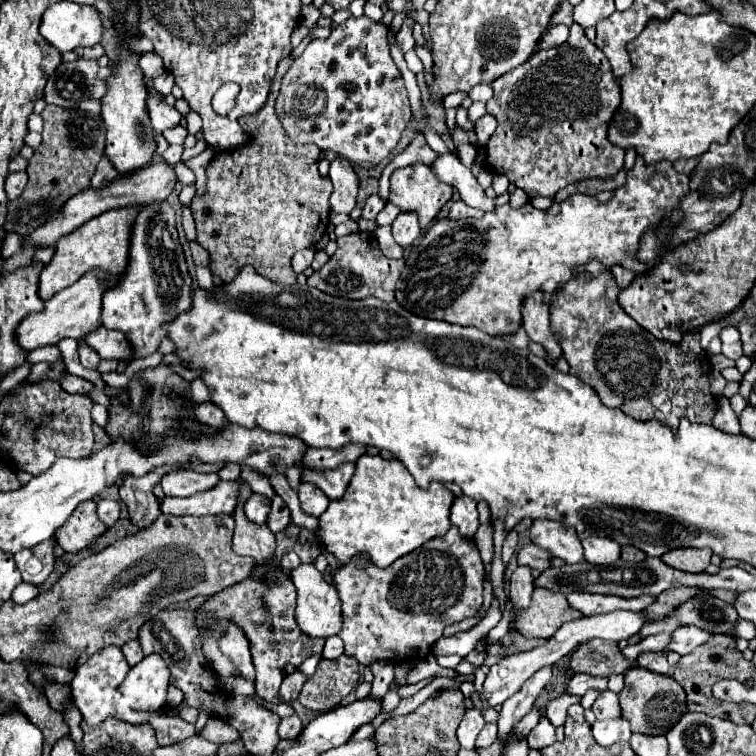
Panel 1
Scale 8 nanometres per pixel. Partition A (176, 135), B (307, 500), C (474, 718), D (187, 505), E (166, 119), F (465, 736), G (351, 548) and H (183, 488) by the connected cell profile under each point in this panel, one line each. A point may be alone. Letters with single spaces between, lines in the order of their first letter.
A
B
C F
D
E
G
H

